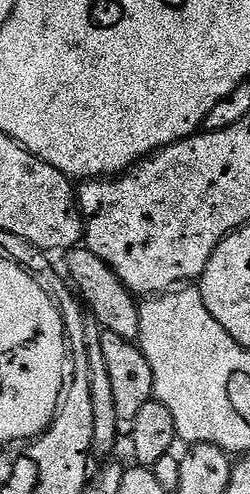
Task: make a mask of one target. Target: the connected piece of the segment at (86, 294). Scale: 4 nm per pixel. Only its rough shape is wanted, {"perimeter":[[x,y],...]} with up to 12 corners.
{"perimeter":[[85,245],[65,274],[93,322],[137,340],[140,303]]}

